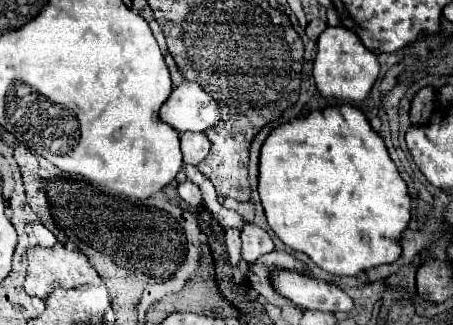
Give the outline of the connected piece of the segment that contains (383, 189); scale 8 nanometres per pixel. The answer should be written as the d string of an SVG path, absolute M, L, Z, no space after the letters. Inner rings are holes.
M338 104L338 106L328 106L324 110L312 110L306 116L298 116L288 120L286 124L276 126L268 138L262 144L260 150L260 166L258 166L258 194L260 194L260 202L264 206L266 218L268 218L268 226L274 230L274 234L288 244L290 248L308 254L320 268L324 268L330 274L338 274L338 276L356 276L358 272L364 272L372 266L380 266L380 264L390 264L394 260L400 258L400 234L402 230L408 226L410 222L410 198L408 198L408 190L404 180L400 178L396 164L390 160L388 150L384 146L384 140L372 130L368 118L364 116L364 112L360 112L358 108L354 108L352 104Z

